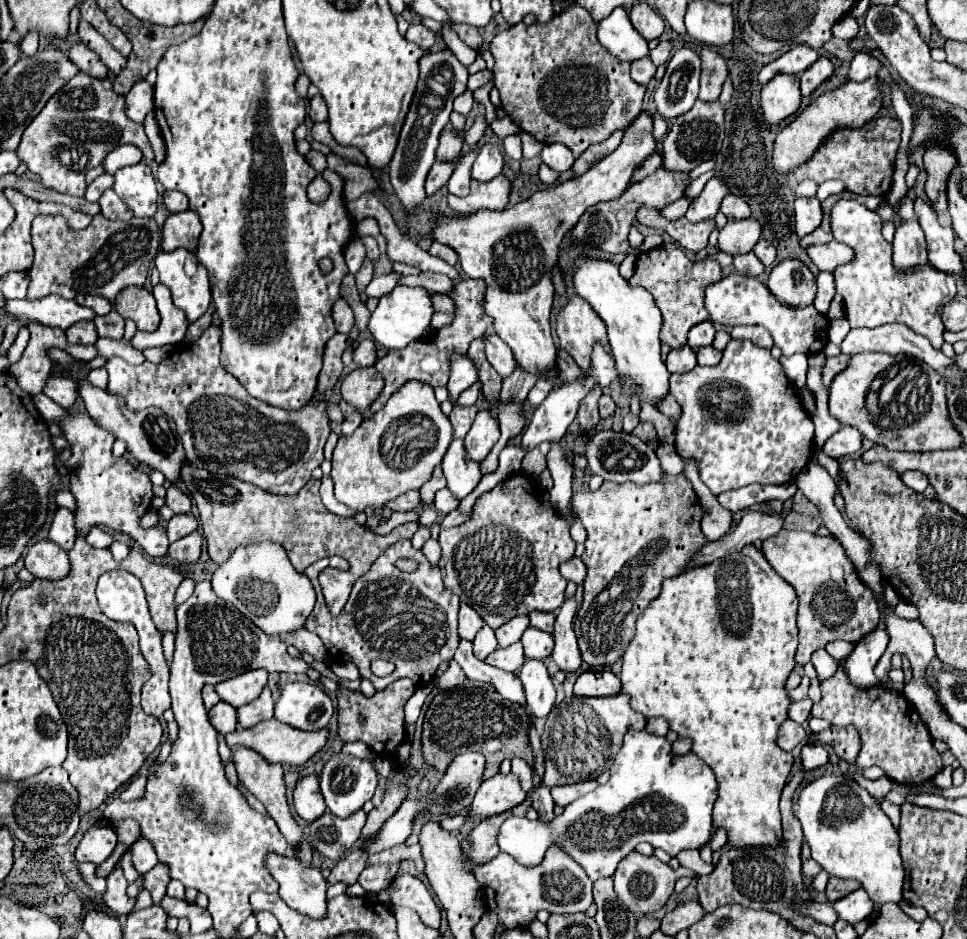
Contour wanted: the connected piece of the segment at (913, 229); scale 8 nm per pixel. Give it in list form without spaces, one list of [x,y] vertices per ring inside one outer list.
[[[909,196],[899,200],[897,214],[903,218],[903,226],[895,232],[893,240],[893,264],[899,272],[929,264],[925,250],[925,236],[913,214],[913,200]]]

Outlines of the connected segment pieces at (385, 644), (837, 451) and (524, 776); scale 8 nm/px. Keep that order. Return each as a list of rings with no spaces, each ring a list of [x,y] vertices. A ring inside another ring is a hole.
[[[409,540],[393,544],[373,562],[367,574],[355,580],[349,602],[345,604],[345,610],[341,610],[337,618],[329,614],[325,598],[321,594],[321,586],[317,582],[317,576],[325,566],[349,570],[347,560],[339,556],[323,558],[305,570],[317,592],[317,604],[311,616],[307,618],[305,628],[315,632],[323,640],[333,662],[355,664],[361,676],[373,682],[375,690],[383,690],[397,678],[411,678],[415,680],[415,684],[429,684],[435,678],[439,664],[453,658],[459,646],[457,634],[459,596],[455,596],[451,590],[445,588],[439,568],[429,566],[427,558],[423,558],[423,552],[413,550]],[[397,560],[415,560],[417,570],[403,572],[395,566]],[[407,636],[413,636],[413,640],[409,640]],[[375,658],[393,662],[395,672],[391,676],[377,678],[371,672],[371,660]]]
[[[843,426],[823,444],[823,452],[831,458],[843,458],[847,454],[857,452],[859,448],[861,448],[861,432],[855,430],[853,426]]]
[[[515,758],[515,760],[513,760],[513,770],[511,770],[511,772],[519,778],[519,782],[523,784],[523,790],[531,790],[531,788],[533,788],[533,780],[531,780],[533,770],[529,768],[529,764],[527,764],[525,760]]]

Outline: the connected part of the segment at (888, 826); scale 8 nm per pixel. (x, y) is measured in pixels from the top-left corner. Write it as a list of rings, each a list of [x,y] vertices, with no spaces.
[[[821,776],[813,782],[809,782],[799,796],[799,802],[795,806],[795,816],[801,822],[805,840],[811,846],[811,858],[821,864],[825,872],[829,872],[835,878],[853,878],[861,884],[861,888],[869,894],[869,898],[875,904],[875,912],[871,914],[869,922],[875,920],[881,912],[881,906],[887,902],[901,902],[901,890],[905,880],[905,868],[899,854],[899,834],[897,828],[891,824],[887,814],[879,808],[879,804],[871,798],[871,794],[859,786],[855,780],[849,780],[847,776]]]

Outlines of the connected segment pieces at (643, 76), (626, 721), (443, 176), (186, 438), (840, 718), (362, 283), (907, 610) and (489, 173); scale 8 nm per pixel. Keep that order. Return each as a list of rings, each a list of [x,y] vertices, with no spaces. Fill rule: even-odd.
[[[643,56],[643,60],[635,60],[635,62],[631,62],[631,78],[635,80],[635,82],[639,82],[639,84],[649,84],[649,80],[653,78],[653,74],[655,74],[655,66],[653,66],[653,62],[651,62],[651,58],[649,56]]]
[[[627,694],[605,698],[565,698],[557,704],[543,726],[543,754],[545,754],[545,784],[547,788],[597,780],[597,776],[611,768],[615,754],[621,748],[623,736],[633,726],[637,712],[629,706]]]
[[[435,162],[435,166],[431,168],[431,172],[427,176],[427,182],[425,182],[427,196],[433,196],[439,188],[443,188],[453,170],[455,170],[455,164],[439,164],[439,162]]]
[[[209,326],[201,338],[191,344],[191,348],[173,352],[159,364],[143,362],[139,366],[131,366],[121,358],[111,358],[105,364],[109,372],[107,390],[111,394],[123,396],[127,408],[133,412],[145,410],[149,406],[161,408],[177,424],[177,432],[183,438],[183,448],[189,464],[207,468],[217,476],[235,476],[273,494],[297,494],[311,480],[311,472],[325,460],[324,446],[332,432],[325,402],[321,398],[313,398],[303,410],[291,412],[289,422],[279,422],[283,416],[289,416],[287,410],[273,408],[261,400],[255,400],[251,394],[247,394],[243,384],[239,384],[239,380],[235,380],[235,376],[231,376],[221,366],[219,338],[219,326]]]
[[[839,664],[837,672],[831,678],[821,680],[821,702],[813,704],[811,716],[823,718],[837,728],[857,728],[861,738],[861,750],[855,764],[859,770],[879,766],[891,780],[919,786],[931,780],[943,768],[941,754],[935,750],[927,726],[923,726],[919,712],[915,712],[907,698],[901,692],[883,686],[859,688],[851,684],[843,664]]]
[[[366,257],[361,268],[355,275],[356,279],[356,286],[359,293],[363,292],[369,282],[372,280],[374,272],[374,265],[373,263]]]
[[[899,602],[897,608],[895,608],[895,616],[905,618],[905,620],[915,620],[915,618],[919,616],[919,612],[917,612],[917,608],[915,608],[913,604],[909,604],[909,602]]]
[[[485,144],[473,164],[471,176],[479,182],[487,182],[495,176],[499,176],[503,170],[503,154],[499,150],[499,146],[493,144]]]

